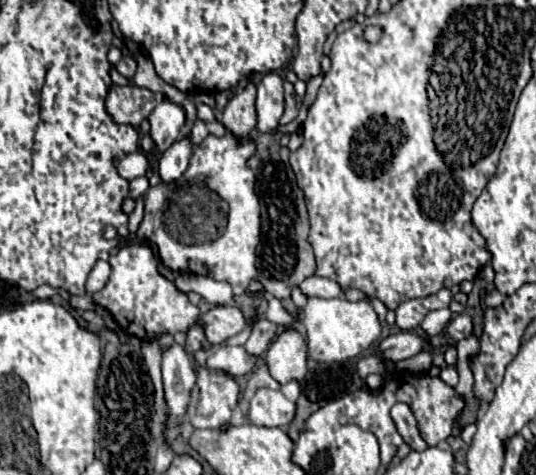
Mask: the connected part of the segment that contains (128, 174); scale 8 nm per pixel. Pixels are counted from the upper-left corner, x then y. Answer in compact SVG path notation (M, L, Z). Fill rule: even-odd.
M143 151L129 153L127 157L121 159L117 171L119 171L119 175L121 175L123 179L127 179L127 181L131 181L131 179L135 179L135 177L143 177L143 175L147 175L147 171L149 171L149 159L147 159L147 155L145 155Z

